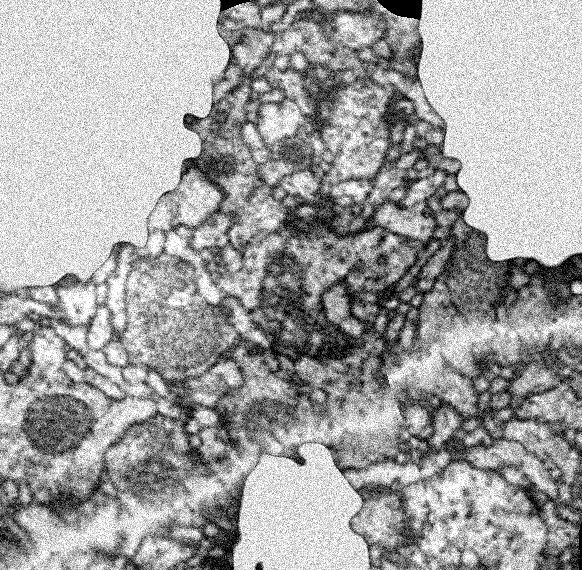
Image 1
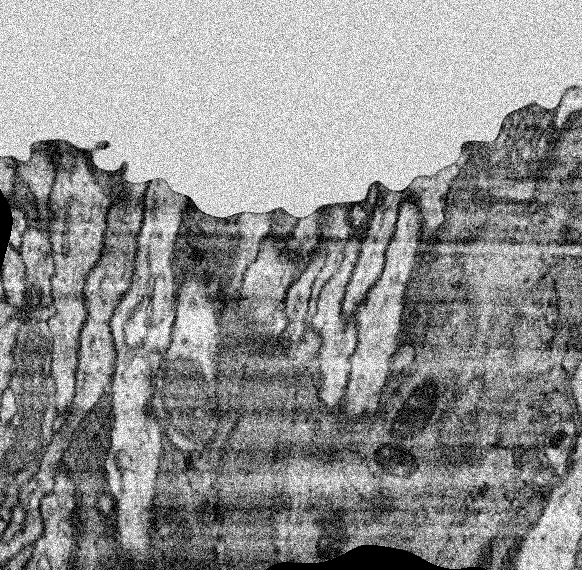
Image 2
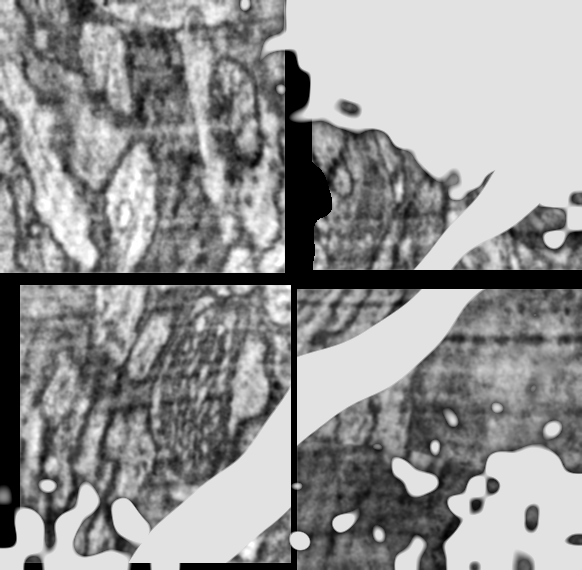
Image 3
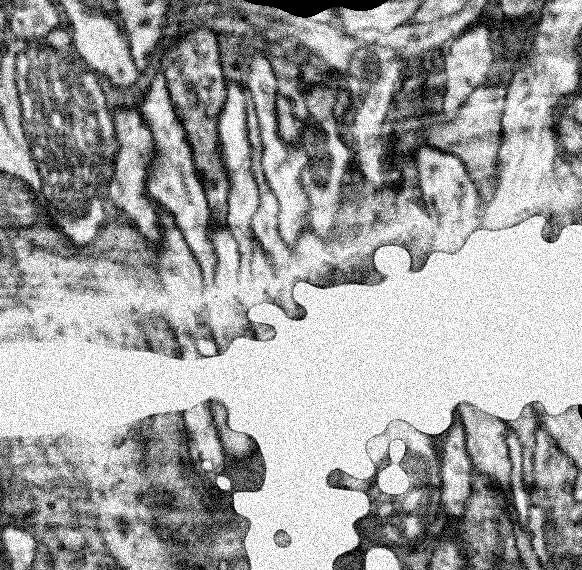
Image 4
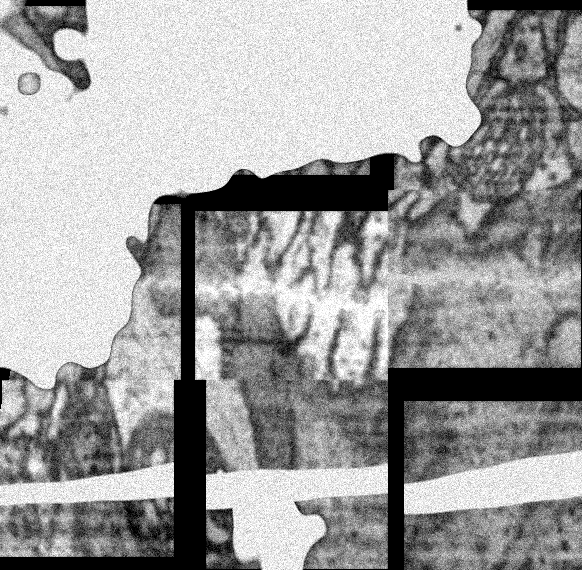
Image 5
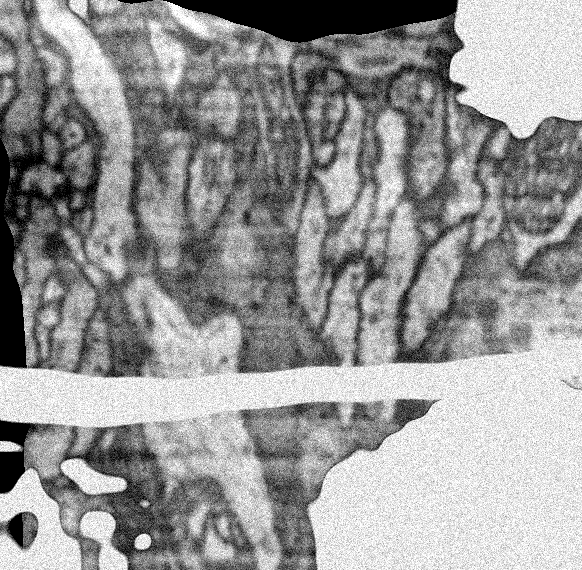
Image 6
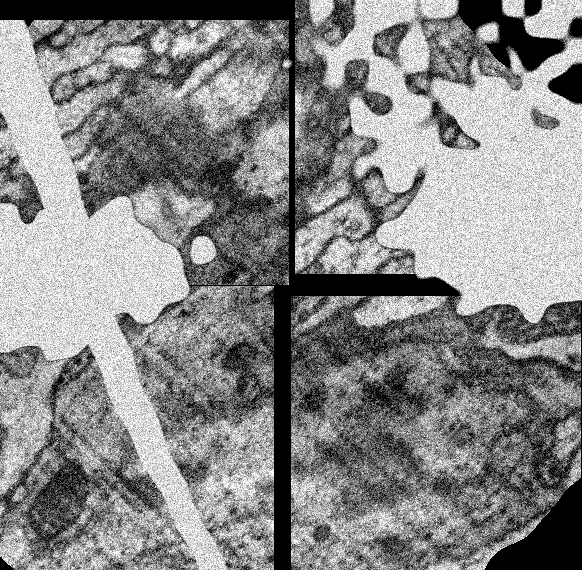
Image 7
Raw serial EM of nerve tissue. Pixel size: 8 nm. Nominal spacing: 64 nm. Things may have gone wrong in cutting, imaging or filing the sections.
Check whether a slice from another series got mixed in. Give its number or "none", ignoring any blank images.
1

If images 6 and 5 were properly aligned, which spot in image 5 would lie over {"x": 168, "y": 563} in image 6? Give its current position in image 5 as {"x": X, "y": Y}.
{"x": 131, "y": 534}

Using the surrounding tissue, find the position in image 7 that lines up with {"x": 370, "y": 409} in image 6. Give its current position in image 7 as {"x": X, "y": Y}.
{"x": 260, "y": 321}

